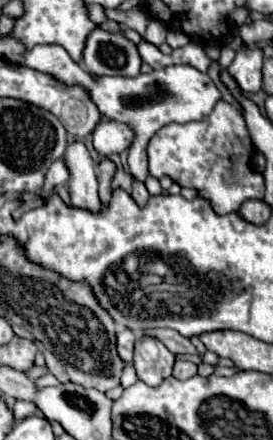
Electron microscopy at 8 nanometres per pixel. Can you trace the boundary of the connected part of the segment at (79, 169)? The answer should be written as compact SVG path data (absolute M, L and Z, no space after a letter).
M71 142L67 146L65 164L71 172L67 184L71 192L71 204L81 206L81 210L101 210L101 202L97 196L95 164L83 142Z

